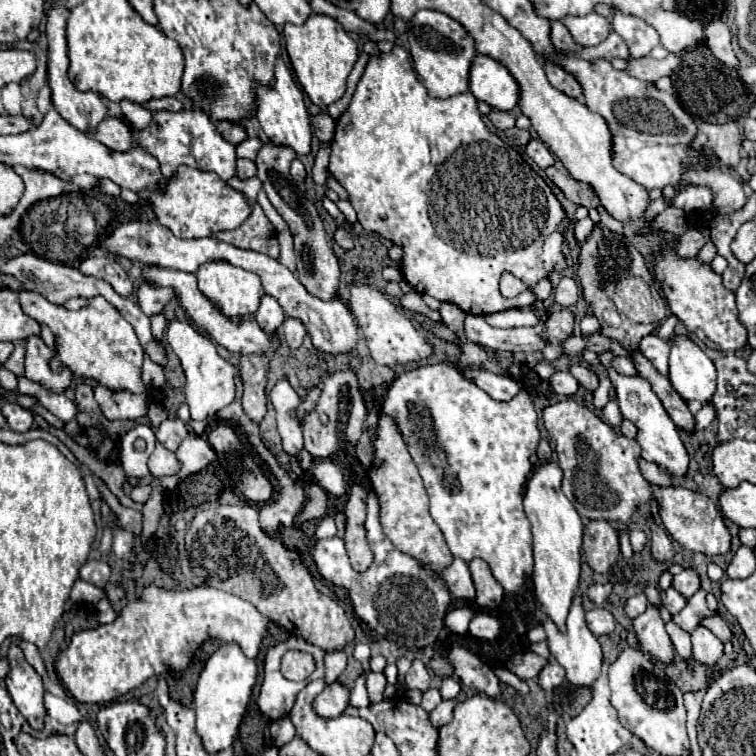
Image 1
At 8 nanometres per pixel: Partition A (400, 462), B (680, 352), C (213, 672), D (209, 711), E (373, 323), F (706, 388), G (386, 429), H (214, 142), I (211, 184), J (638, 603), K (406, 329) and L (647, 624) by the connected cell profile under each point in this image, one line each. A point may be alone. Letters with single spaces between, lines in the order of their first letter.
A G
B F
C D
E K
H
I
J
L

